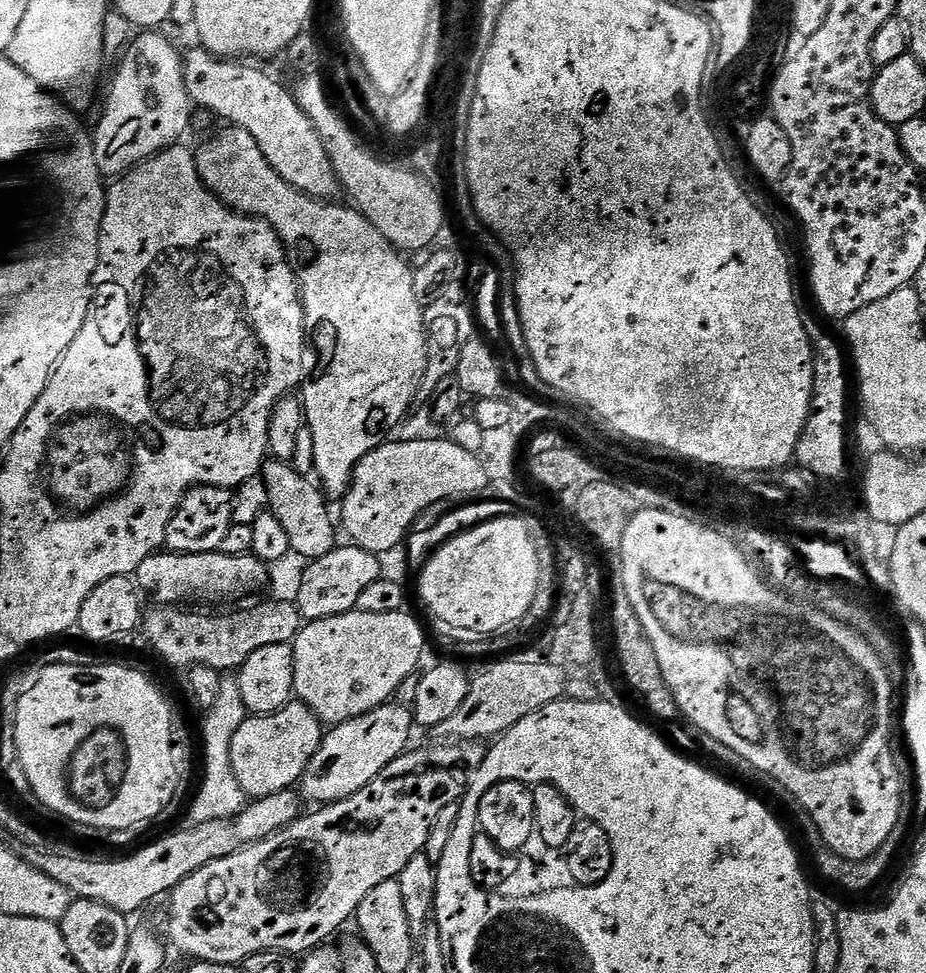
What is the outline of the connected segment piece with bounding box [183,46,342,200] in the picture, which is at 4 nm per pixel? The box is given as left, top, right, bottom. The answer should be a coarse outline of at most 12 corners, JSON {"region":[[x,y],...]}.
{"region":[[202,46],[183,57],[193,105],[245,128],[299,192],[342,185],[295,95]]}

